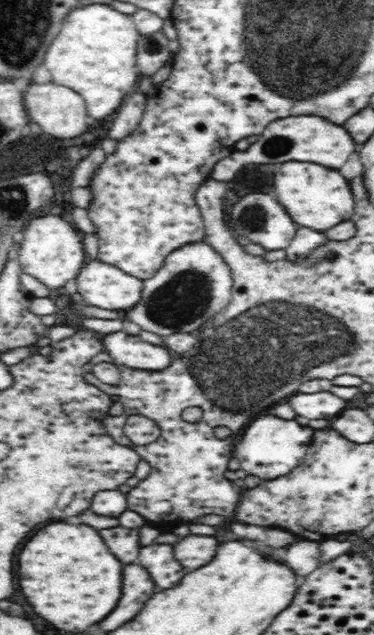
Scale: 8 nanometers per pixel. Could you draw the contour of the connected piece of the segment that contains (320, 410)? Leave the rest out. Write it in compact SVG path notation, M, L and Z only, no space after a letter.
M297 393L289 399L297 415L305 419L329 419L345 409L346 401L331 393Z

